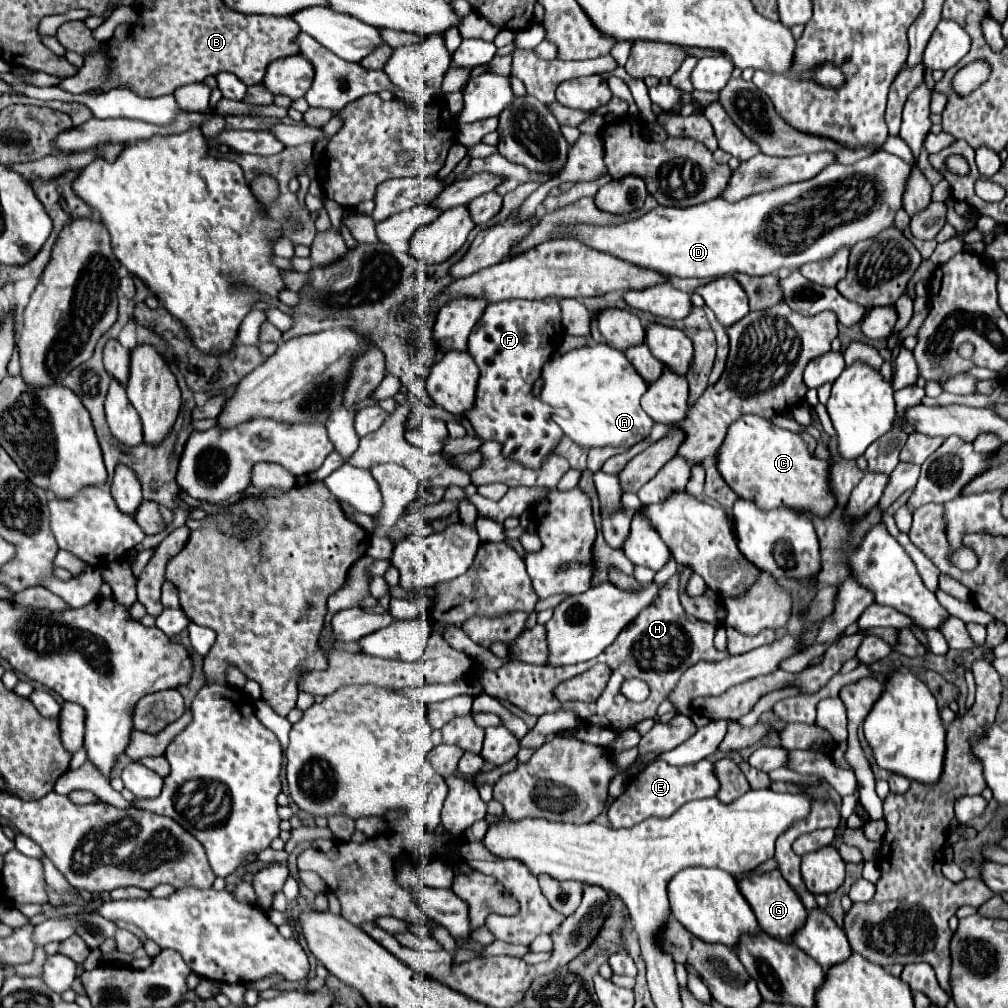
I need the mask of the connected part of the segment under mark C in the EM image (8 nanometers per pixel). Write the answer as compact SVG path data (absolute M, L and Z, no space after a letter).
M743 415L729 429L723 445L719 447L717 469L727 485L745 499L753 499L761 509L775 509L781 505L793 507L797 511L811 511L815 515L829 515L835 507L835 495L829 489L829 465L823 459L815 459L801 435L777 427L771 419L759 415Z

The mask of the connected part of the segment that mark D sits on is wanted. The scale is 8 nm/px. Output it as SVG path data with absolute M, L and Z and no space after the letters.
M877 151L853 165L829 165L811 181L783 185L775 191L757 193L745 197L737 203L729 203L723 197L713 201L675 209L675 207L657 207L641 219L623 223L623 225L575 225L571 227L575 239L597 249L605 251L613 257L631 261L639 267L649 267L653 271L675 275L675 277L723 277L733 273L747 275L769 275L777 273L781 267L799 269L805 263L823 261L833 257L839 249L851 249L855 243L871 239L881 233L881 229L893 227L893 217L899 209L903 209L903 185L907 183L907 173L911 173L911 165L897 155L887 151Z

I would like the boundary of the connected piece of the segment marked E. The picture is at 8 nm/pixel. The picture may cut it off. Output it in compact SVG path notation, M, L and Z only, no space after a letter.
M703 759L693 765L673 767L665 761L655 761L653 765L647 765L643 771L639 771L627 785L621 797L617 797L609 805L609 821L615 829L619 827L633 827L649 817L671 817L683 803L693 799L705 799L713 797L719 791L719 781L713 773L713 763Z

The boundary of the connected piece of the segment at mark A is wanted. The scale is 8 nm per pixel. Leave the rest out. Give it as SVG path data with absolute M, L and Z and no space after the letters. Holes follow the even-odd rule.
M585 345L563 355L555 353L543 367L543 379L545 387L539 397L555 409L553 421L577 445L594 447L589 451L611 445L611 457L615 456L620 451L614 447L633 447L643 441L653 427L651 417L639 405L639 399L649 385L639 377L627 357L609 345ZM563 411L565 415L559 415Z

